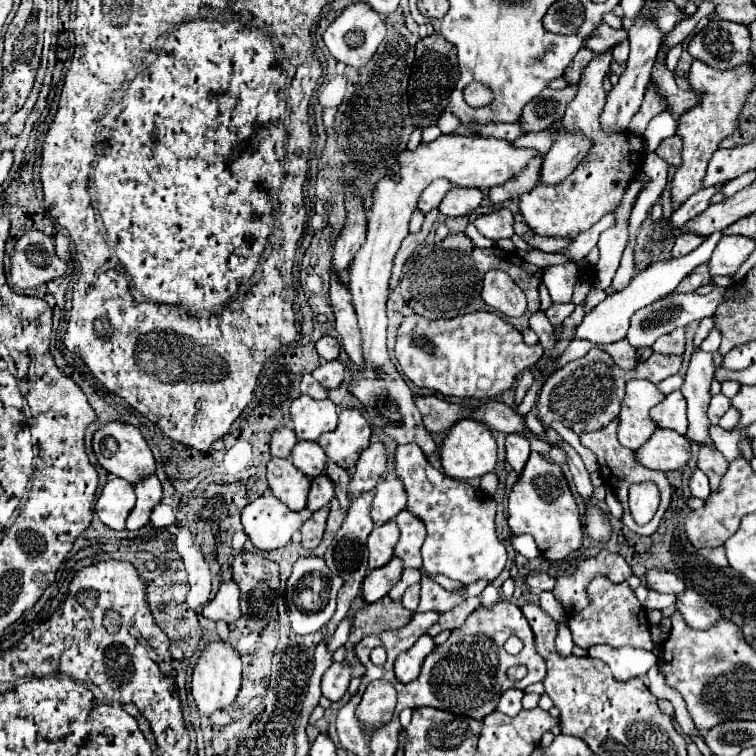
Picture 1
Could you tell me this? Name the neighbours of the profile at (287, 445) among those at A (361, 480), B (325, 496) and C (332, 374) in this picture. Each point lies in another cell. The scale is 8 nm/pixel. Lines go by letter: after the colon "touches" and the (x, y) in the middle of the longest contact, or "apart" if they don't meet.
A: apart
B: apart
C: apart

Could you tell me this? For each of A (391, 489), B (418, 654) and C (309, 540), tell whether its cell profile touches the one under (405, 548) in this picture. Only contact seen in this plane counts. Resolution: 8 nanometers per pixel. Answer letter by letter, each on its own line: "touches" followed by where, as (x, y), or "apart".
A: touches (398, 513)
B: apart
C: apart

